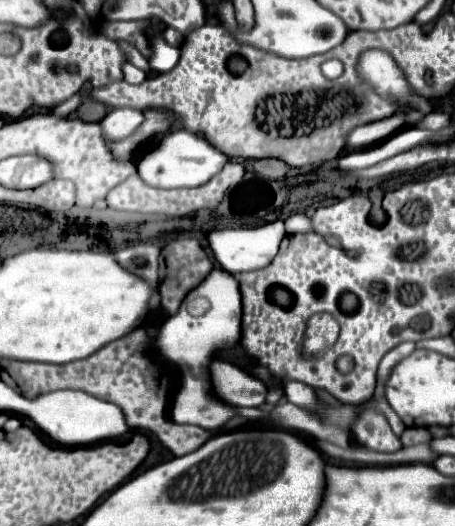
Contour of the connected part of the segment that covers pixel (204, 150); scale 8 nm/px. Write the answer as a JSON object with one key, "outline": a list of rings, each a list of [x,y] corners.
{"outline":[[[178,129],[166,133],[154,149],[144,153],[136,161],[136,171],[148,185],[160,189],[178,189],[178,187],[198,187],[206,183],[214,173],[218,173],[224,167],[224,163],[228,163],[228,157],[224,153],[218,153],[216,147],[206,143],[206,139],[188,133],[184,129]]]}

